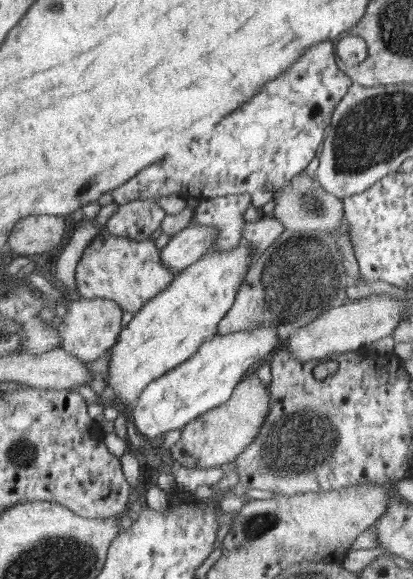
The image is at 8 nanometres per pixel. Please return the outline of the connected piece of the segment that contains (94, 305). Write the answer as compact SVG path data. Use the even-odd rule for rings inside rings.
M80 297L79 300L66 303L66 314L57 327L59 336L63 338L63 349L83 362L99 359L119 342L119 335L123 331L121 319L123 319L123 309L115 300Z

